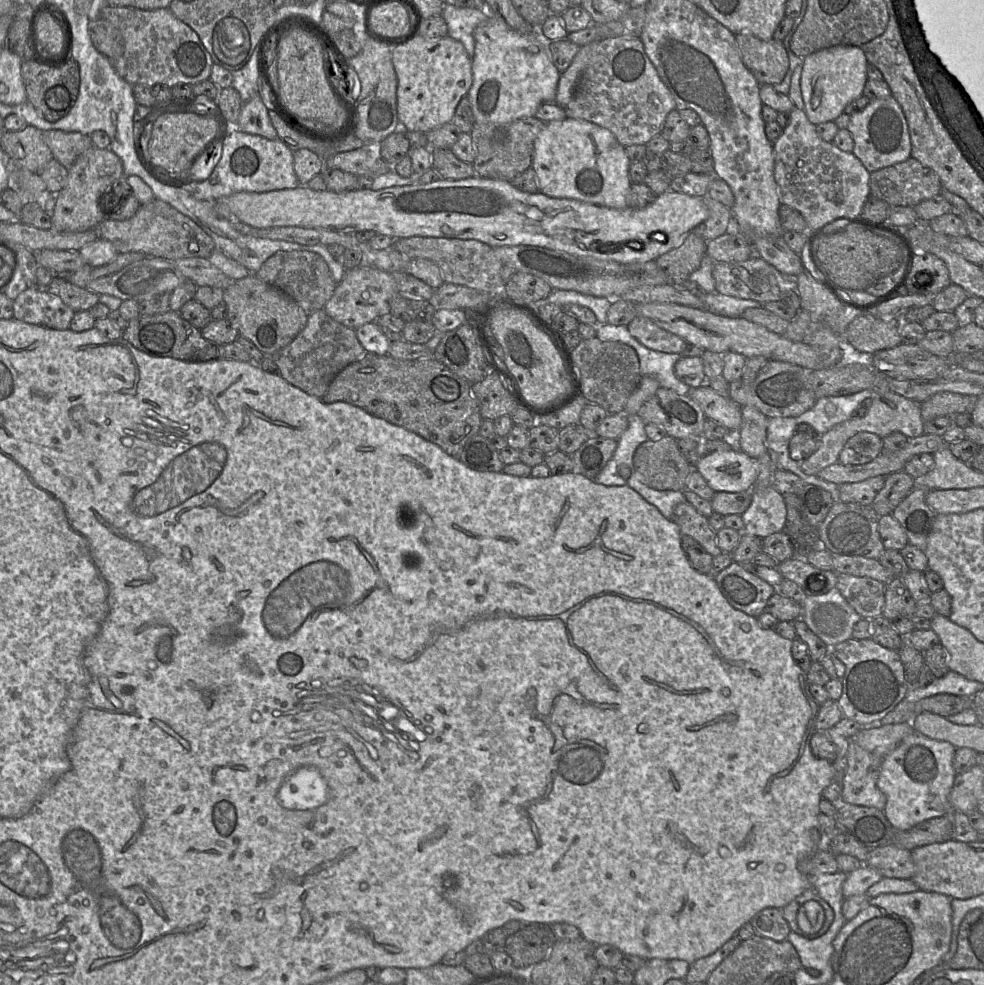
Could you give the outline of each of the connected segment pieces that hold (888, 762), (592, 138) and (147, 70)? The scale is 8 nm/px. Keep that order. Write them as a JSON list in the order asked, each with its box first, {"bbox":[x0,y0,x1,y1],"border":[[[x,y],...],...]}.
[{"bbox":[877,732,956,831],"border":[[[913,732],[883,758],[877,787],[886,797],[883,812],[895,830],[906,831],[952,811],[949,794],[956,777],[953,767],[955,751],[956,748],[949,742]]]},{"bbox":[531,117,632,209],"border":[[[566,117],[546,123],[534,141],[531,164],[539,191],[553,198],[616,209],[628,207],[627,195],[632,184],[630,159],[615,135],[607,128],[583,119]]]},{"bbox":[98,6,213,87],"border":[[[104,6],[98,19],[104,19],[117,27],[125,41],[121,57],[110,60],[117,74],[131,85],[152,87],[164,84],[194,85],[209,80],[213,61],[198,34],[175,17],[168,8],[141,10],[130,7]]]}]

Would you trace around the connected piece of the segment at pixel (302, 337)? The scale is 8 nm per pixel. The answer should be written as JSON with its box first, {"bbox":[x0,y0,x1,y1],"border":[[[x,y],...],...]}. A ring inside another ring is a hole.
{"bbox":[270,309,366,399],"border":[[[320,309],[308,315],[306,326],[289,345],[270,357],[286,381],[321,399],[335,376],[349,364],[360,360],[366,353],[355,329],[333,320],[324,309]]]}

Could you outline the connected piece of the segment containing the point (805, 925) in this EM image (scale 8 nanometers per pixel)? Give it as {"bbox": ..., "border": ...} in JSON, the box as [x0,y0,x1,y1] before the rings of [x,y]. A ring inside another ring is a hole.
{"bbox":[782,886,834,939],"border":[[[811,886],[782,908],[790,930],[808,939],[824,935],[834,920],[832,908]]]}

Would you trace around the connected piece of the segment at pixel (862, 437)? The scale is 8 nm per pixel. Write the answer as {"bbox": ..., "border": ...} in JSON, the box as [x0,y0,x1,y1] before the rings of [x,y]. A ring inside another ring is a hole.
{"bbox":[838,432,882,465],"border":[[[870,432],[850,437],[838,457],[842,465],[861,465],[873,461],[882,451],[882,438]]]}

